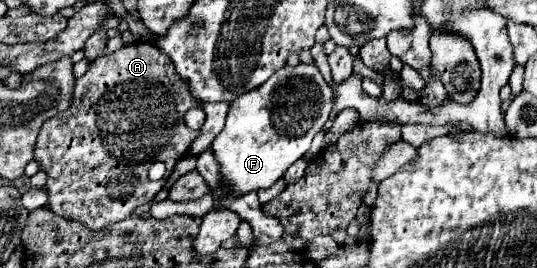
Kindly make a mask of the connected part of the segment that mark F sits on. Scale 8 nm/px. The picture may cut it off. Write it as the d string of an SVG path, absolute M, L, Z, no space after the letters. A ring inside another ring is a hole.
M315 64L283 66L265 84L245 92L231 102L223 132L211 150L221 164L225 186L235 194L247 194L273 186L285 170L299 160L311 146L313 136L323 128L333 106L331 86Z

